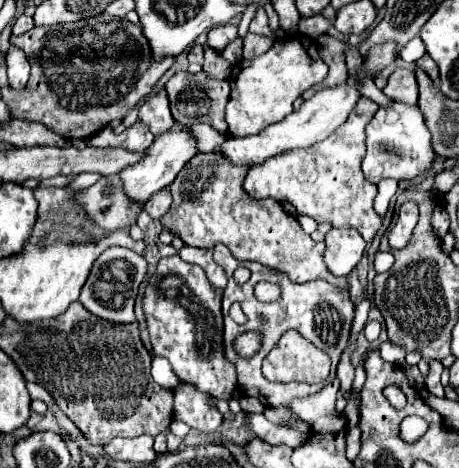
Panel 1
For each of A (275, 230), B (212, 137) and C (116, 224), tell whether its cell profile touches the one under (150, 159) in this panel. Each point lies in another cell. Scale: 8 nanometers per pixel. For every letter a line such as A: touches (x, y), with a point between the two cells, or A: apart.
A: touches (181, 169)
B: touches (193, 136)
C: touches (127, 193)

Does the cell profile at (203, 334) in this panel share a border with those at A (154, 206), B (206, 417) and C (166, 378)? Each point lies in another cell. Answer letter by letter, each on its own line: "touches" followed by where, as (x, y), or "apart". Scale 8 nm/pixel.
A: apart
B: touches (197, 388)
C: touches (170, 365)

